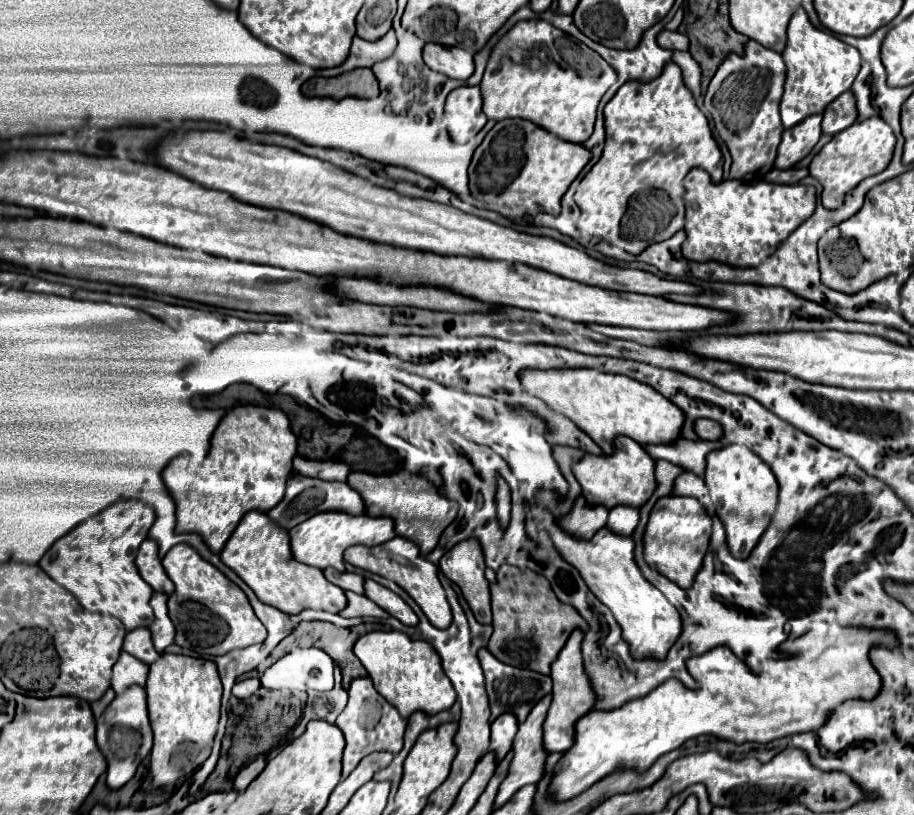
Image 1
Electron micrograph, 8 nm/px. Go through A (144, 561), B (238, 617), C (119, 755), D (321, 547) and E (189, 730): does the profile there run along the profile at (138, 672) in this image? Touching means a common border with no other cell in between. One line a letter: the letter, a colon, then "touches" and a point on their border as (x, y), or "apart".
A: apart
B: apart
C: touches (128, 687)
D: apart
E: touches (146, 676)

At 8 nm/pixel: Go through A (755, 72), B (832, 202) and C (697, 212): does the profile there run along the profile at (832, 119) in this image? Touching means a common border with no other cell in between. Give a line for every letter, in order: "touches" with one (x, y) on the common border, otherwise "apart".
A: apart
B: touches (844, 129)
C: apart

